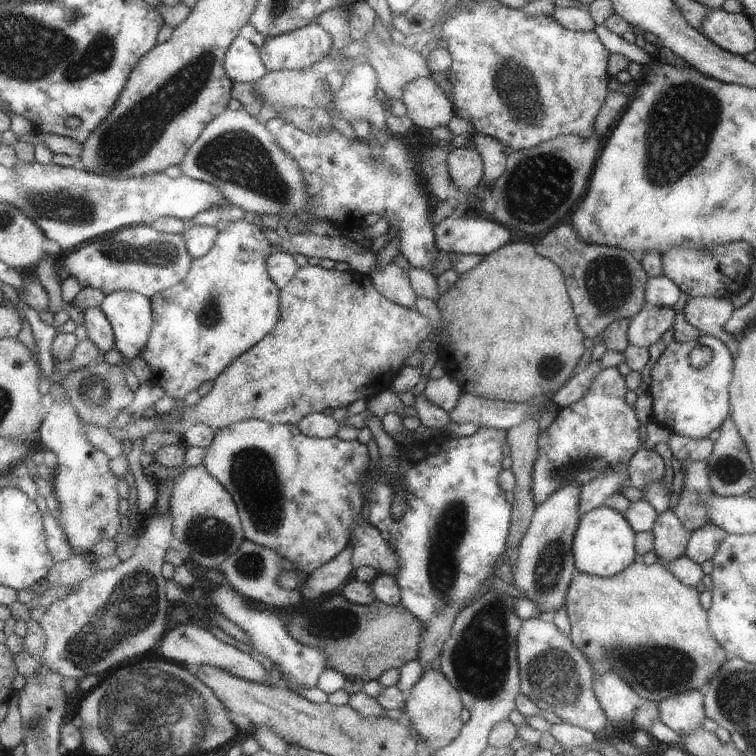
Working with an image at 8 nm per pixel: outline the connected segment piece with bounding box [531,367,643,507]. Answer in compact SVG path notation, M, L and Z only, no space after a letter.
M616 367L596 372L586 394L558 409L553 422L538 435L538 452L532 469L531 495L537 507L568 483L584 486L602 471L626 463L643 443L643 427L634 407L626 403L625 375Z

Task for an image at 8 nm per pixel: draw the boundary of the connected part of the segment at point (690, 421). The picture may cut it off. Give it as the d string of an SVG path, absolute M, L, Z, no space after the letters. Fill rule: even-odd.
M700 334L693 341L672 341L656 360L650 372L654 422L670 432L691 439L705 439L729 415L729 384L733 377L733 358L726 343L712 335ZM694 346L708 346L712 358L700 368L690 366L688 354Z

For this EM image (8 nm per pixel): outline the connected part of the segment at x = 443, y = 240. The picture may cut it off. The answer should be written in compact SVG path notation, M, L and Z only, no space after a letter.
M457 213L441 220L433 227L435 234L435 245L438 250L448 253L477 254L485 257L491 252L497 251L500 247L508 244L517 237L511 228L484 218L475 216L458 216Z

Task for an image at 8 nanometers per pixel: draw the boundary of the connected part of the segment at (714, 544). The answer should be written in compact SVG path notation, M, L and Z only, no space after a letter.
M712 522L704 523L700 528L691 532L687 542L685 555L699 565L710 560L720 543L729 535L723 528Z

